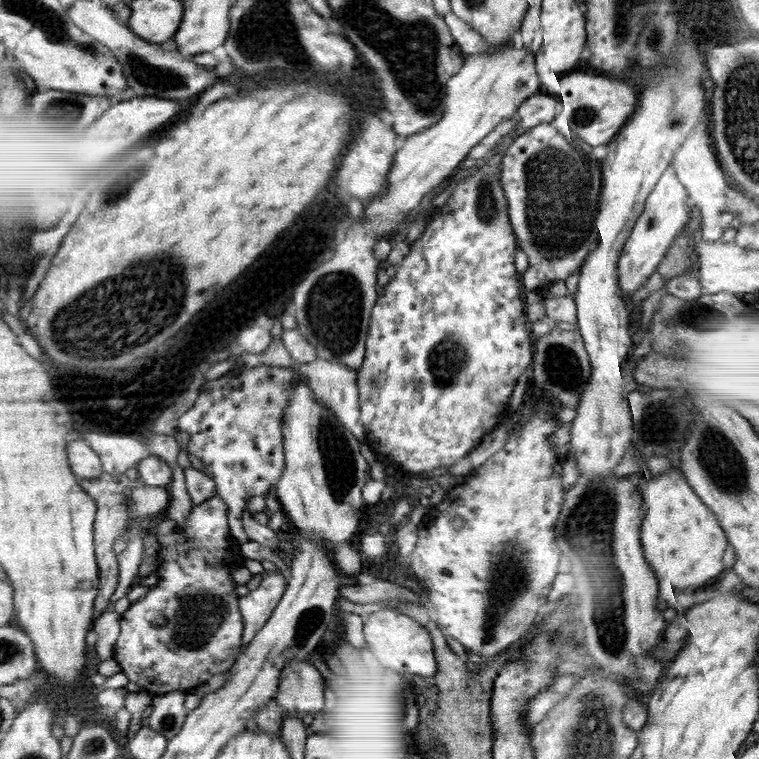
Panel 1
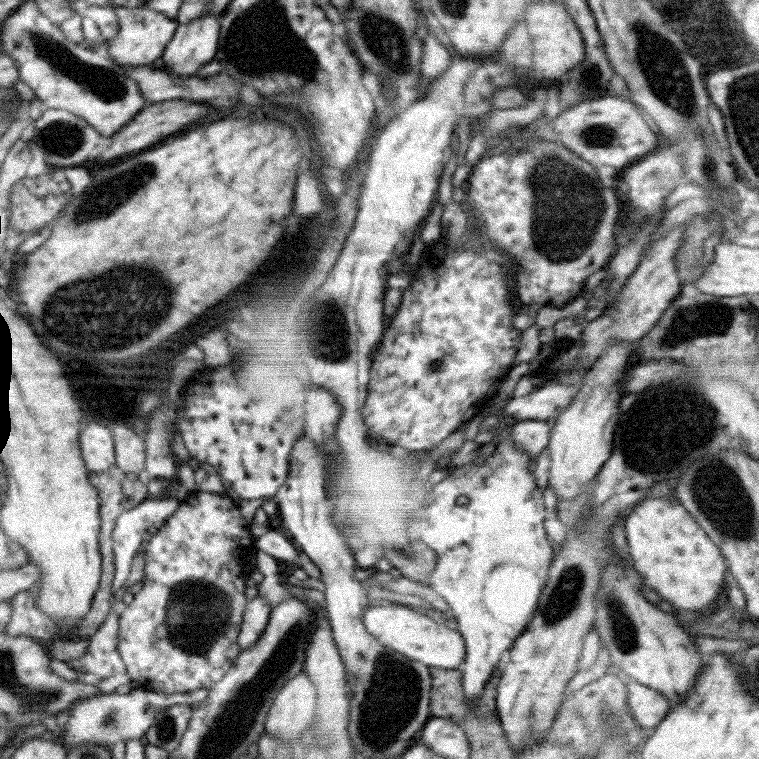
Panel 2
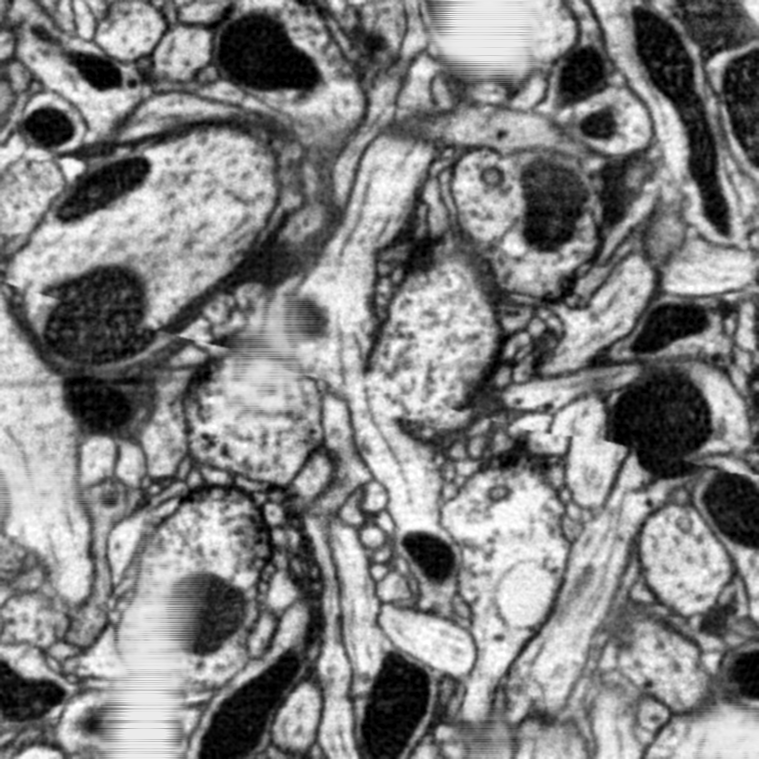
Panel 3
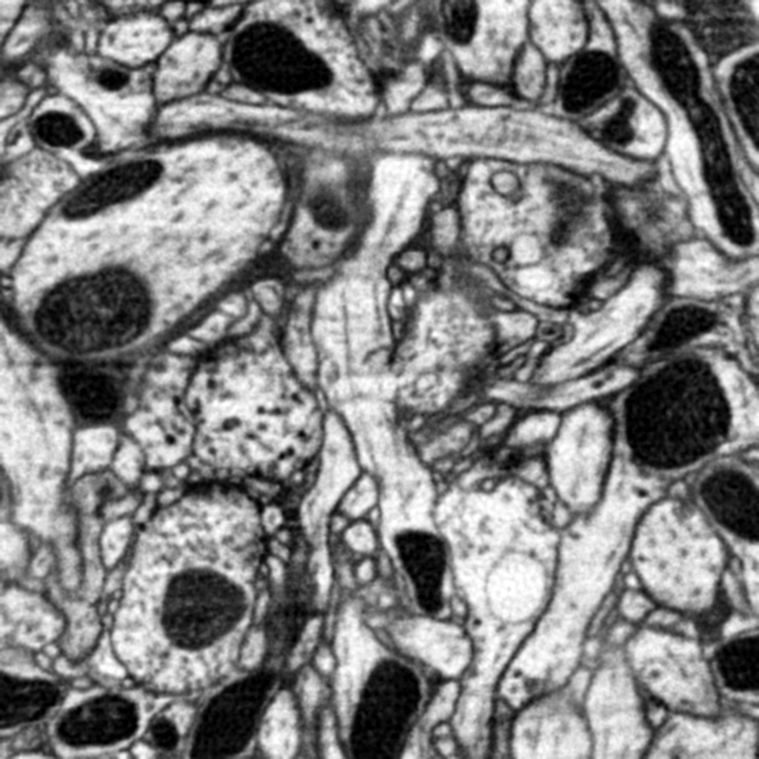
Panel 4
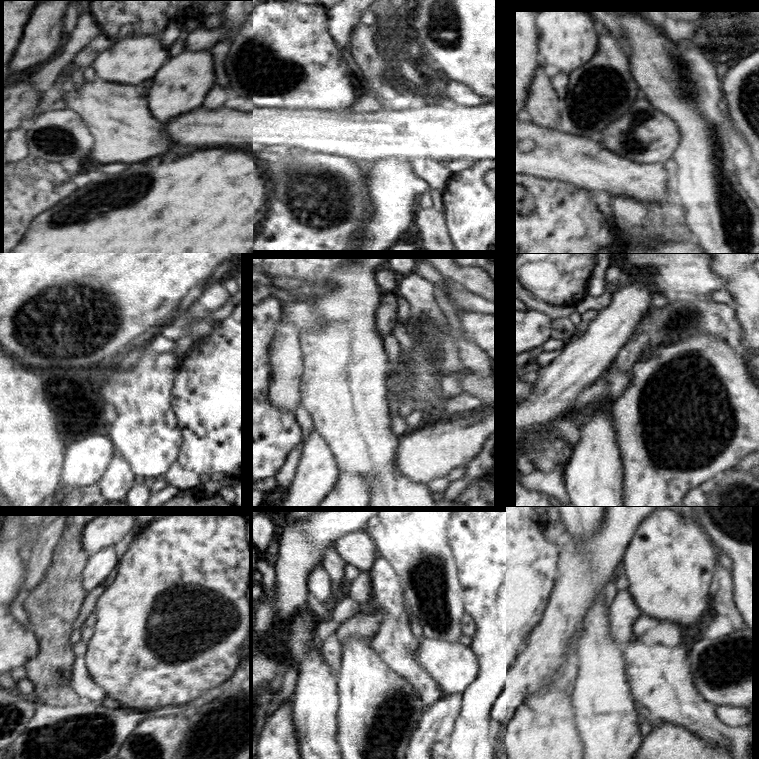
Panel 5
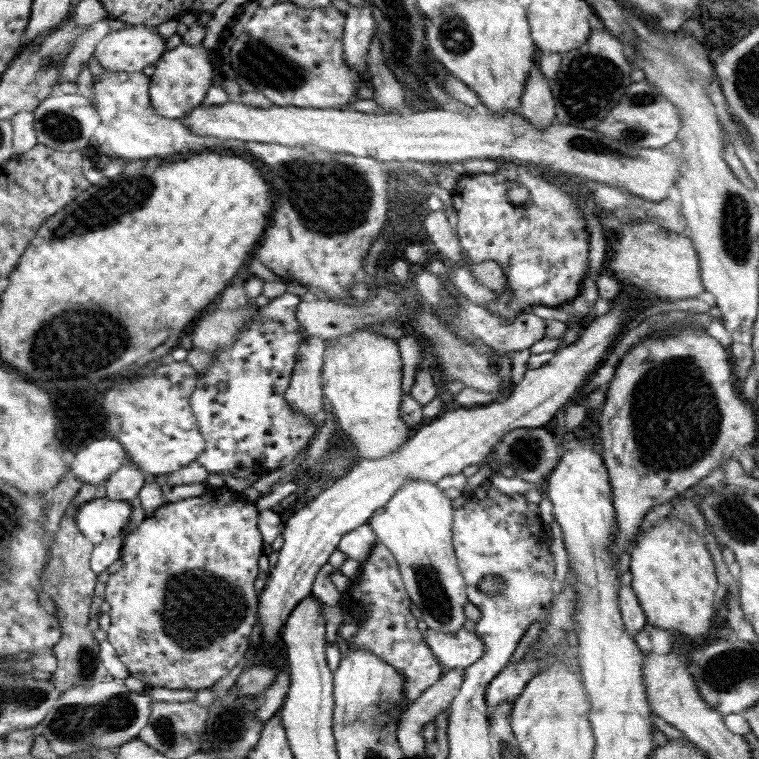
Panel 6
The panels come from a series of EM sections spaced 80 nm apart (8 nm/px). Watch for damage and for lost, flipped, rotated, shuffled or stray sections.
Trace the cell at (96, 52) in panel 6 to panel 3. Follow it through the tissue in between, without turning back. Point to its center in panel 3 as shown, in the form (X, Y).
(133, 28)

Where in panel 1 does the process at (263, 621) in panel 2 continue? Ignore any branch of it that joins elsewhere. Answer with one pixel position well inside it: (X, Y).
(258, 606)

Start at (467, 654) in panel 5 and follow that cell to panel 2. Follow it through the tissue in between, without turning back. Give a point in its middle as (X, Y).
(405, 632)

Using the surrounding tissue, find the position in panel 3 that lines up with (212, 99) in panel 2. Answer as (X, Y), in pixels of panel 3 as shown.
(208, 99)

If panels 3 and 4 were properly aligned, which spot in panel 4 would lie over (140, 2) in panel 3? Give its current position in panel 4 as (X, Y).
(150, 6)

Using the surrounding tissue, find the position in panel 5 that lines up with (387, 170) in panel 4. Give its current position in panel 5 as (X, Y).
(373, 168)

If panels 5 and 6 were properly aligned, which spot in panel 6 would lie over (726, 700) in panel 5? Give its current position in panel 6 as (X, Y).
(735, 707)

